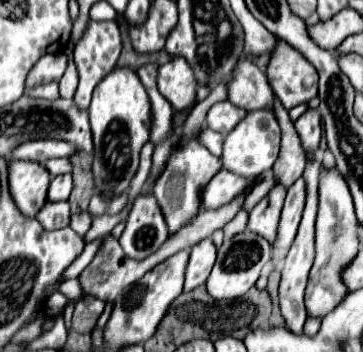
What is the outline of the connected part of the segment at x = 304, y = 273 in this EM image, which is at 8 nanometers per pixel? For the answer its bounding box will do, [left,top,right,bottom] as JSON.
[280,158,322,334]

